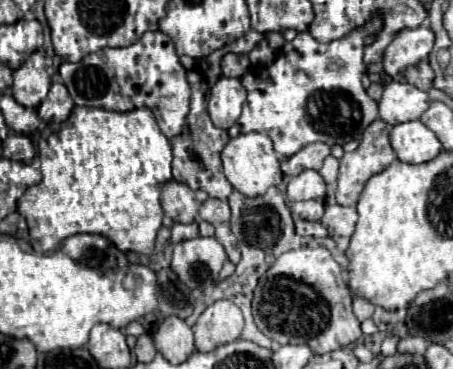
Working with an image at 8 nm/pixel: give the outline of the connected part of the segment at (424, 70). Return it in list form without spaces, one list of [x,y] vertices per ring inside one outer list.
[[[419,61],[417,65],[411,65],[405,71],[405,79],[415,87],[419,87],[421,91],[429,91],[433,87],[433,69],[429,61]]]

